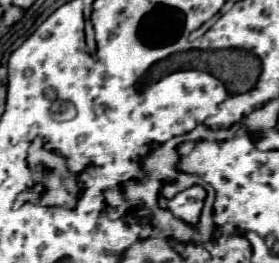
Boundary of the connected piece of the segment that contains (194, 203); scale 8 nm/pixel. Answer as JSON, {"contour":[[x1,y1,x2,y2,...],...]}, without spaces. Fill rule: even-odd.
{"contour":[[194,185,187,191,177,193,169,201,165,197,159,197,159,203,161,203,161,207,171,209,175,217,189,221,189,223,195,223,199,219,199,213,201,213,206,195,206,191,200,185]]}

